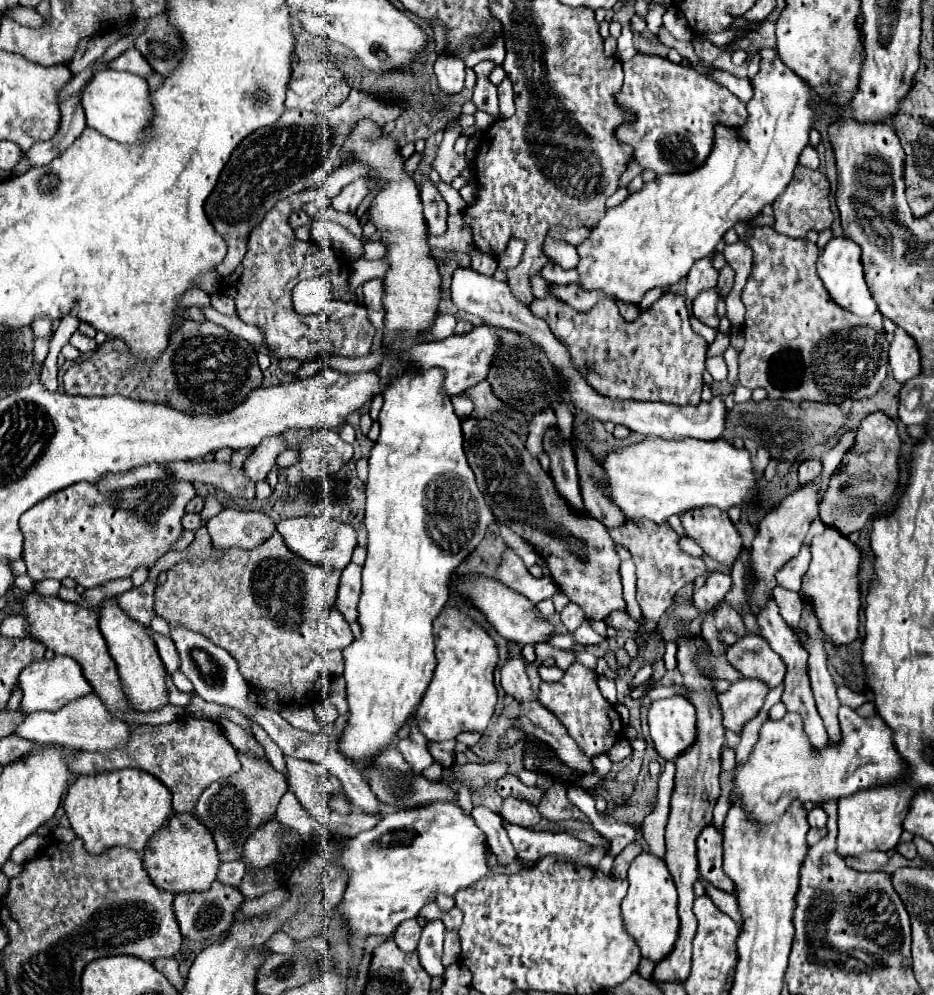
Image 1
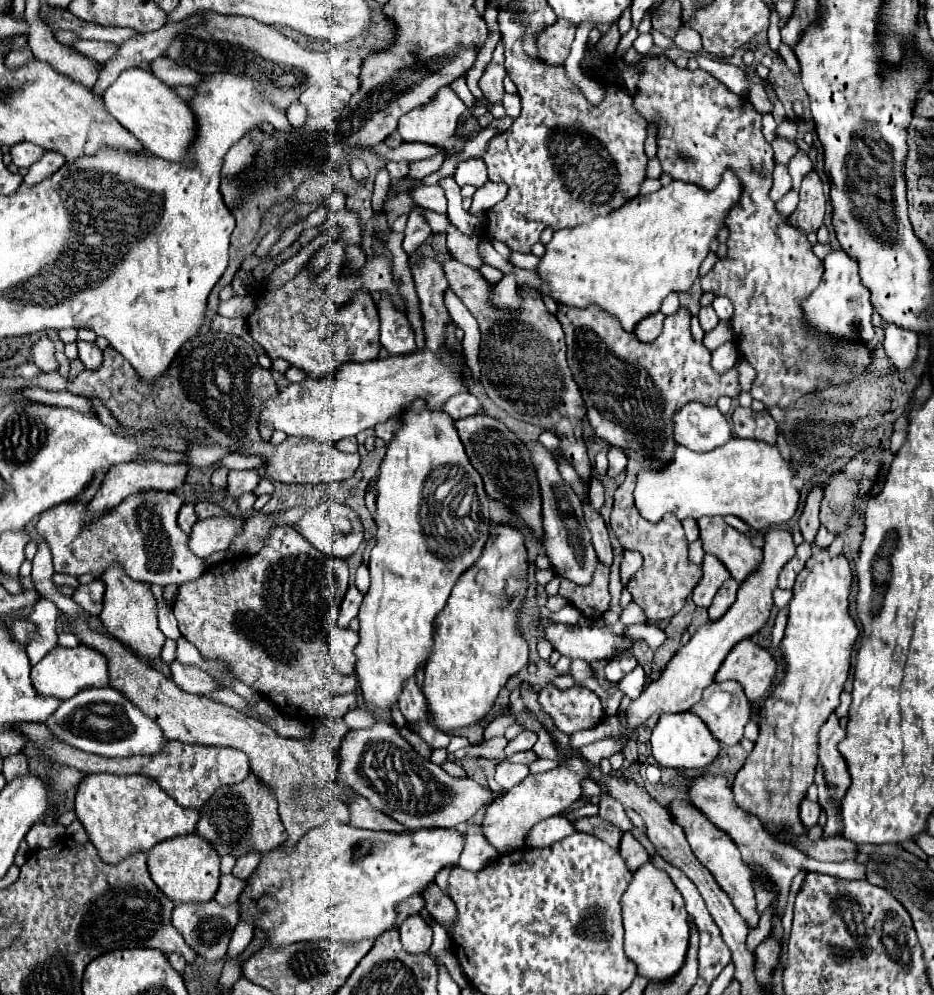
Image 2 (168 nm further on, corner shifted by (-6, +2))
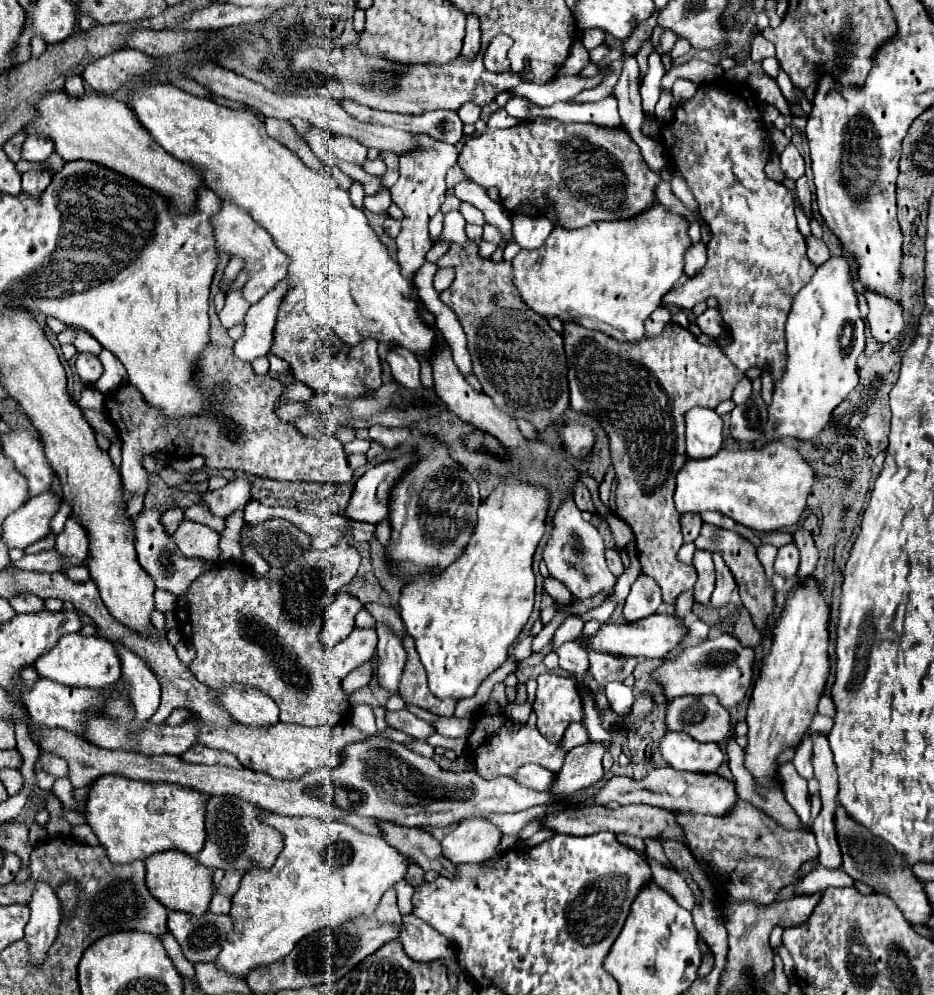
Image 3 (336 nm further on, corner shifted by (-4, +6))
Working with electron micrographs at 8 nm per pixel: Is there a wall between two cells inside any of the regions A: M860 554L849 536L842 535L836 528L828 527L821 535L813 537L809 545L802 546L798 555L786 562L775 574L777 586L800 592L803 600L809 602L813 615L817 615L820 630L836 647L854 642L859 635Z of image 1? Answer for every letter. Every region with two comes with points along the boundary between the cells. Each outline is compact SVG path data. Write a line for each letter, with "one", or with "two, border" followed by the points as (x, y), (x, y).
A: two, border (808, 545), (810, 560), (802, 577), (800, 591)

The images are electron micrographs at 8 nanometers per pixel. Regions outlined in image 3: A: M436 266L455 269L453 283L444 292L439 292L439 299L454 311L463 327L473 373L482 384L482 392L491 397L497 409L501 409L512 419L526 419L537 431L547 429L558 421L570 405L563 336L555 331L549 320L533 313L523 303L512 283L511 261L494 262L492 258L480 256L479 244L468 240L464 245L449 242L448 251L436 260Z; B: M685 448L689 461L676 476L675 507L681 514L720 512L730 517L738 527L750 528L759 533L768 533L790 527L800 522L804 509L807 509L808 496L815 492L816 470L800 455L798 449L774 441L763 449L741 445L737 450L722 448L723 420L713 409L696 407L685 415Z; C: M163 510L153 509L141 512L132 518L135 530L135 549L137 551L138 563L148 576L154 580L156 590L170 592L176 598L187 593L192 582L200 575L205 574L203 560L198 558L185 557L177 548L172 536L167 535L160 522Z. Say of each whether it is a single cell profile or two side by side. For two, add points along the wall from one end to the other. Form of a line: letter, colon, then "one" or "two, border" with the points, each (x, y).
A: one
B: two, border (721, 447), (714, 455), (707, 458), (689, 459)
C: one

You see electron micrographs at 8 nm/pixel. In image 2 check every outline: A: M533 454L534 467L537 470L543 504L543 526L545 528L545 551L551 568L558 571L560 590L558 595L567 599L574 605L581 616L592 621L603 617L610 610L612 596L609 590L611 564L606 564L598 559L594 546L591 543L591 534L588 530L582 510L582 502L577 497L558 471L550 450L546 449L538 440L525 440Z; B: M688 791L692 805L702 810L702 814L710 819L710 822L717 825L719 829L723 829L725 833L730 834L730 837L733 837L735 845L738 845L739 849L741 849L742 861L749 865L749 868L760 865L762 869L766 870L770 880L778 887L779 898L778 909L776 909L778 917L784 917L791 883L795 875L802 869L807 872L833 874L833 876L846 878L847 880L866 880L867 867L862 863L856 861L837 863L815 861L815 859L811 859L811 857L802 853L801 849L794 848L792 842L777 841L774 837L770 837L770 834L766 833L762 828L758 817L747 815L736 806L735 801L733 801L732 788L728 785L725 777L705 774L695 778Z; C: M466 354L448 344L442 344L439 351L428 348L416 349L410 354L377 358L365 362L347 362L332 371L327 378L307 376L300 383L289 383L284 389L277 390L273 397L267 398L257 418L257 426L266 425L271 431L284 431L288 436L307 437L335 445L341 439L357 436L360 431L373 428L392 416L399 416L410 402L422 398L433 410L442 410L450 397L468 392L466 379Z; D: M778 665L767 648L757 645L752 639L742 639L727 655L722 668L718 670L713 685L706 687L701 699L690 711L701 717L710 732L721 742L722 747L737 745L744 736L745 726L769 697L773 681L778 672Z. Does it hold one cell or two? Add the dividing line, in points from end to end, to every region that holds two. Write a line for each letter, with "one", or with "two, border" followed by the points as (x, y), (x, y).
A: two, border (599, 560), (594, 565), (590, 581), (587, 583), (575, 583), (565, 576), (562, 577)
B: one
C: one
D: two, border (715, 682), (729, 679), (736, 680), (743, 688), (754, 709)

